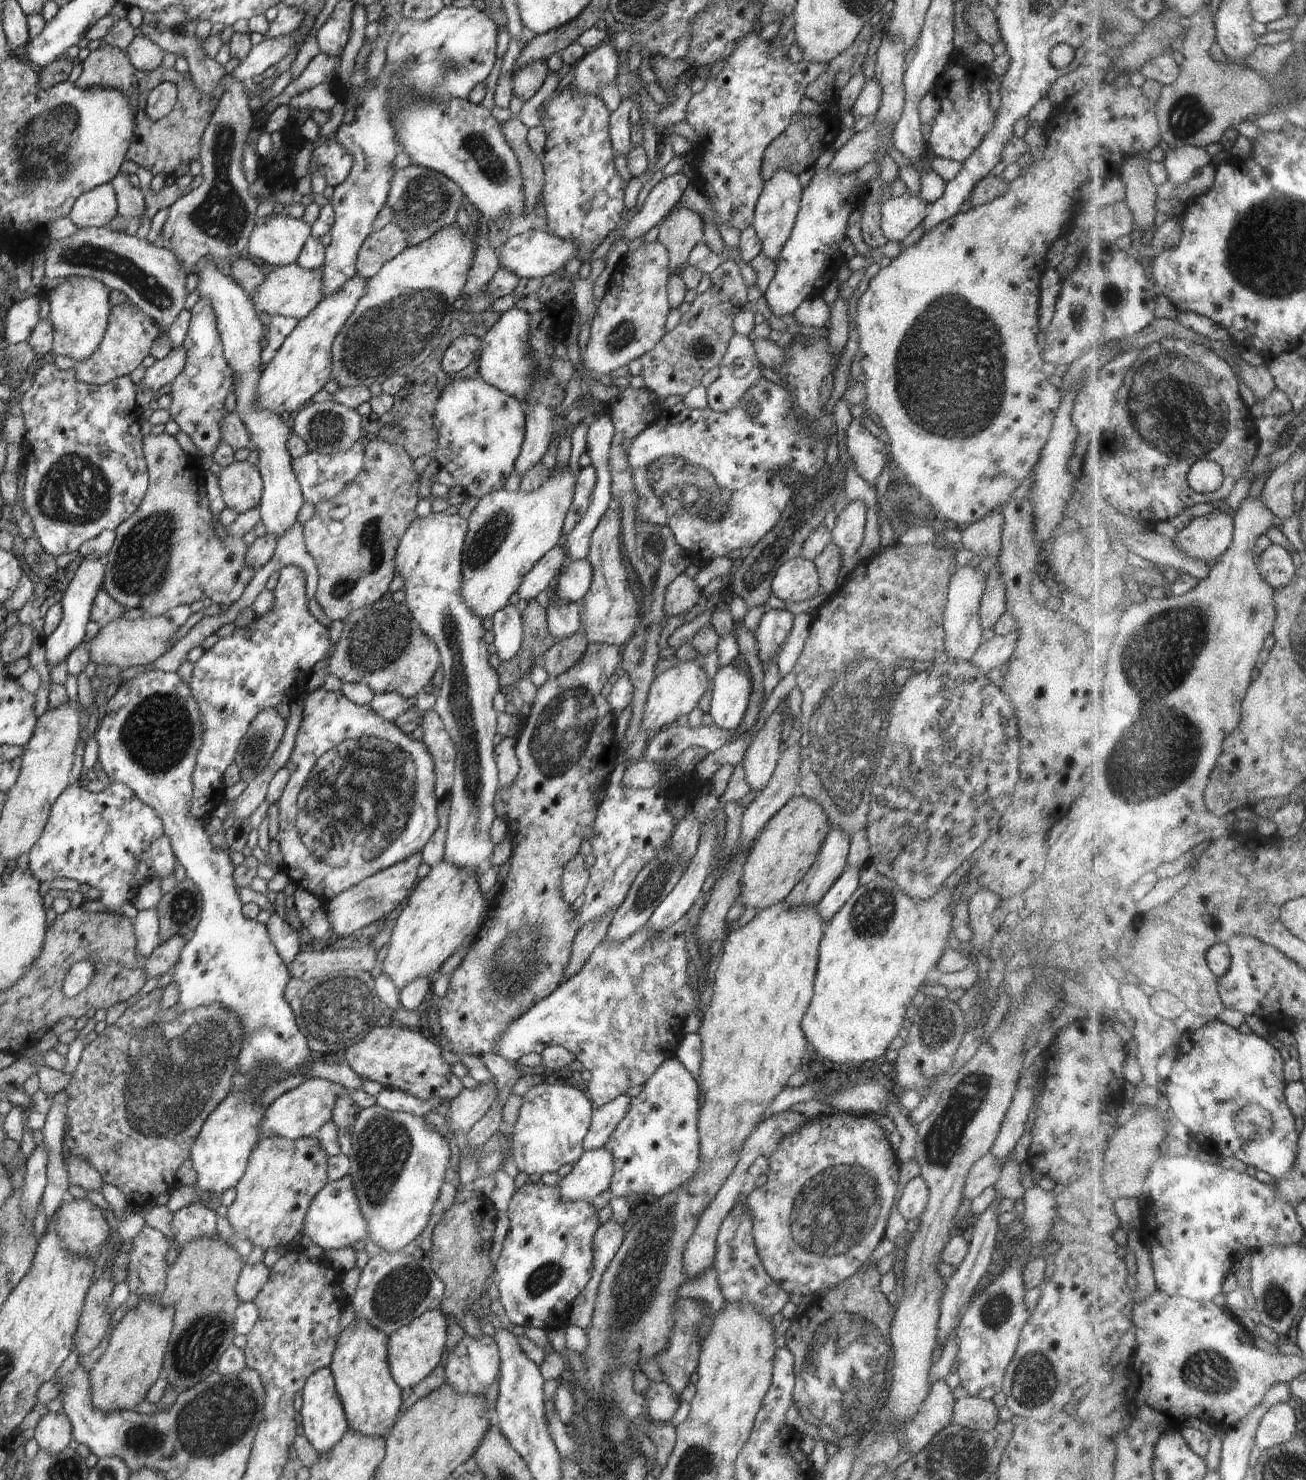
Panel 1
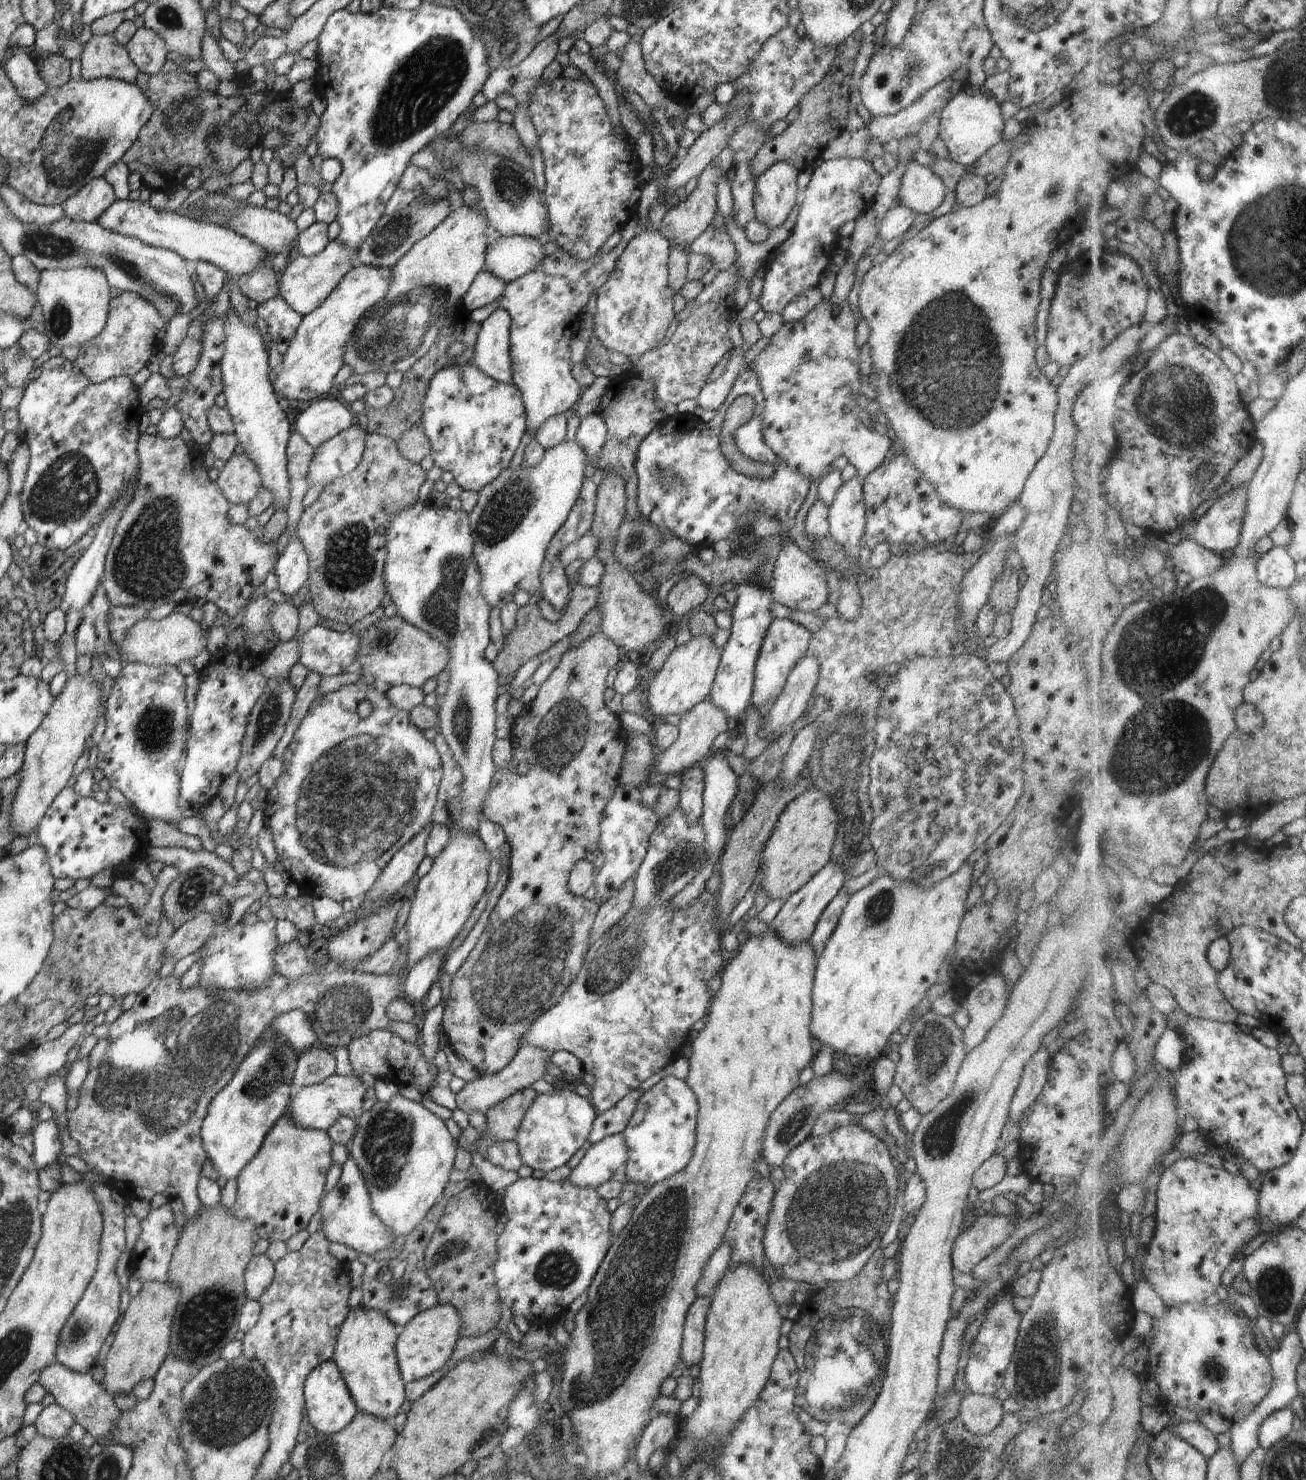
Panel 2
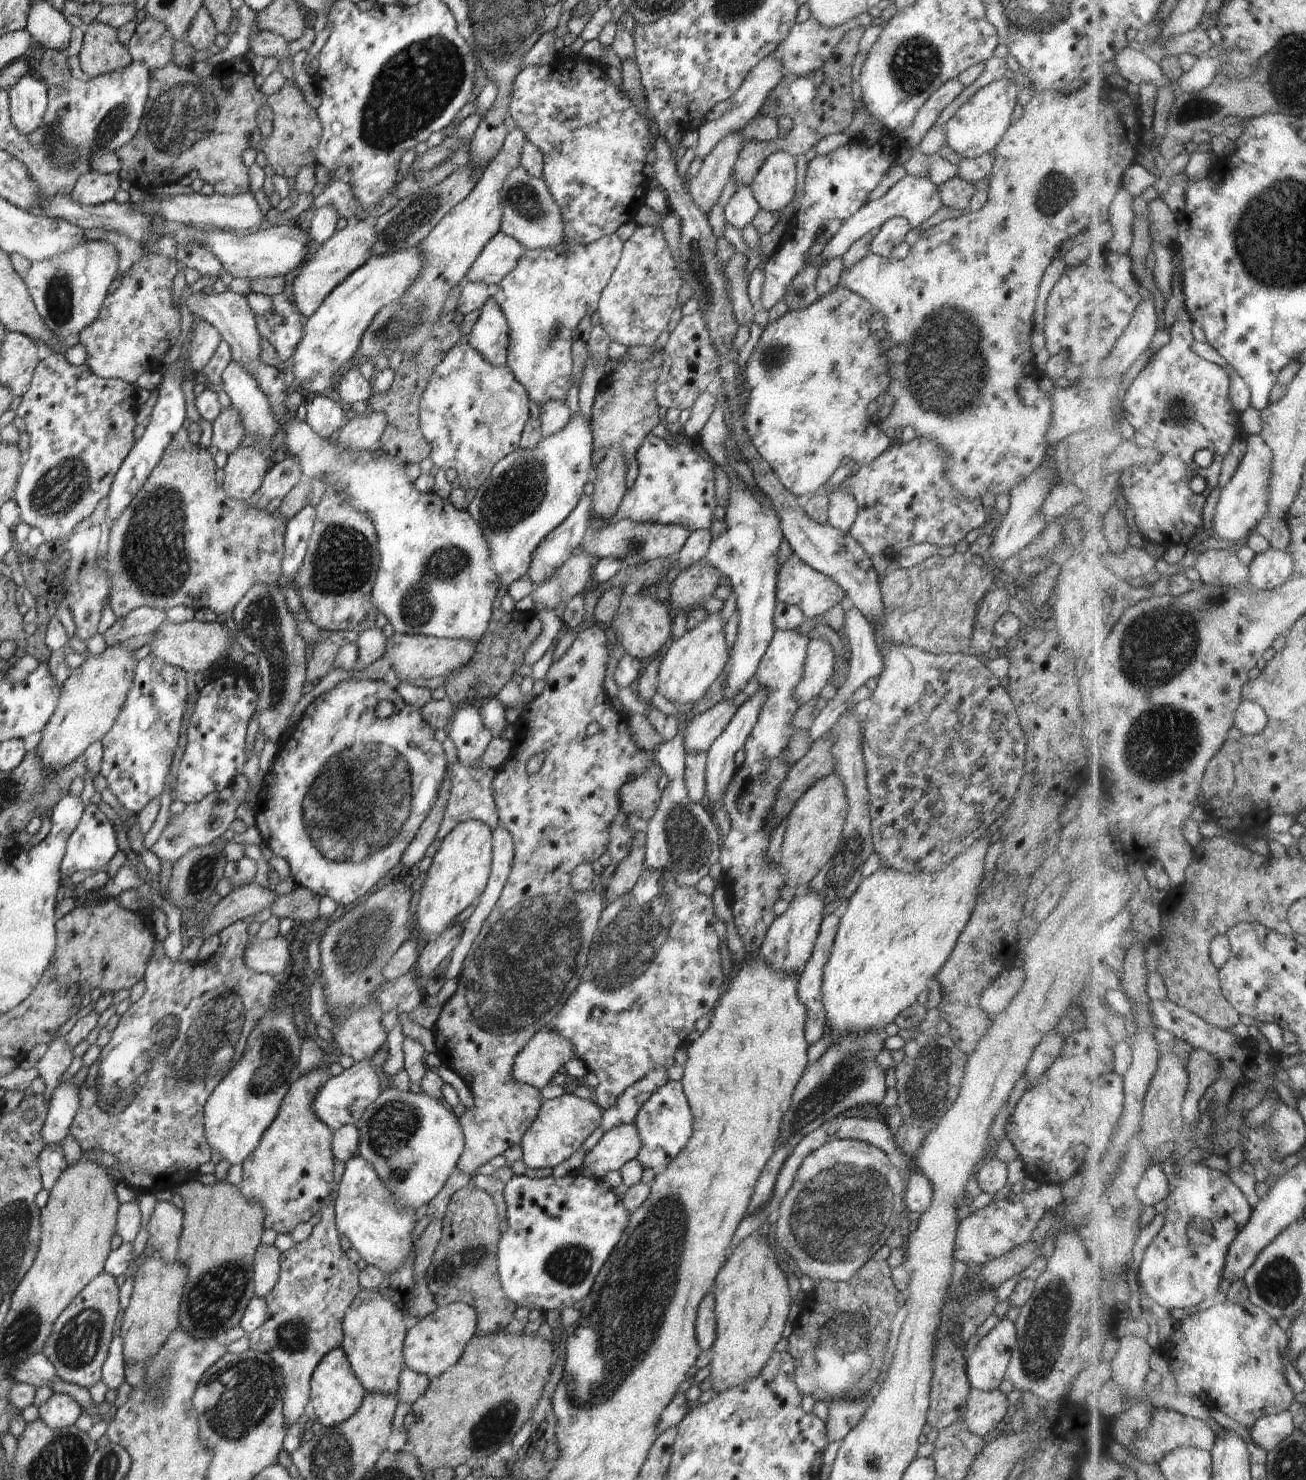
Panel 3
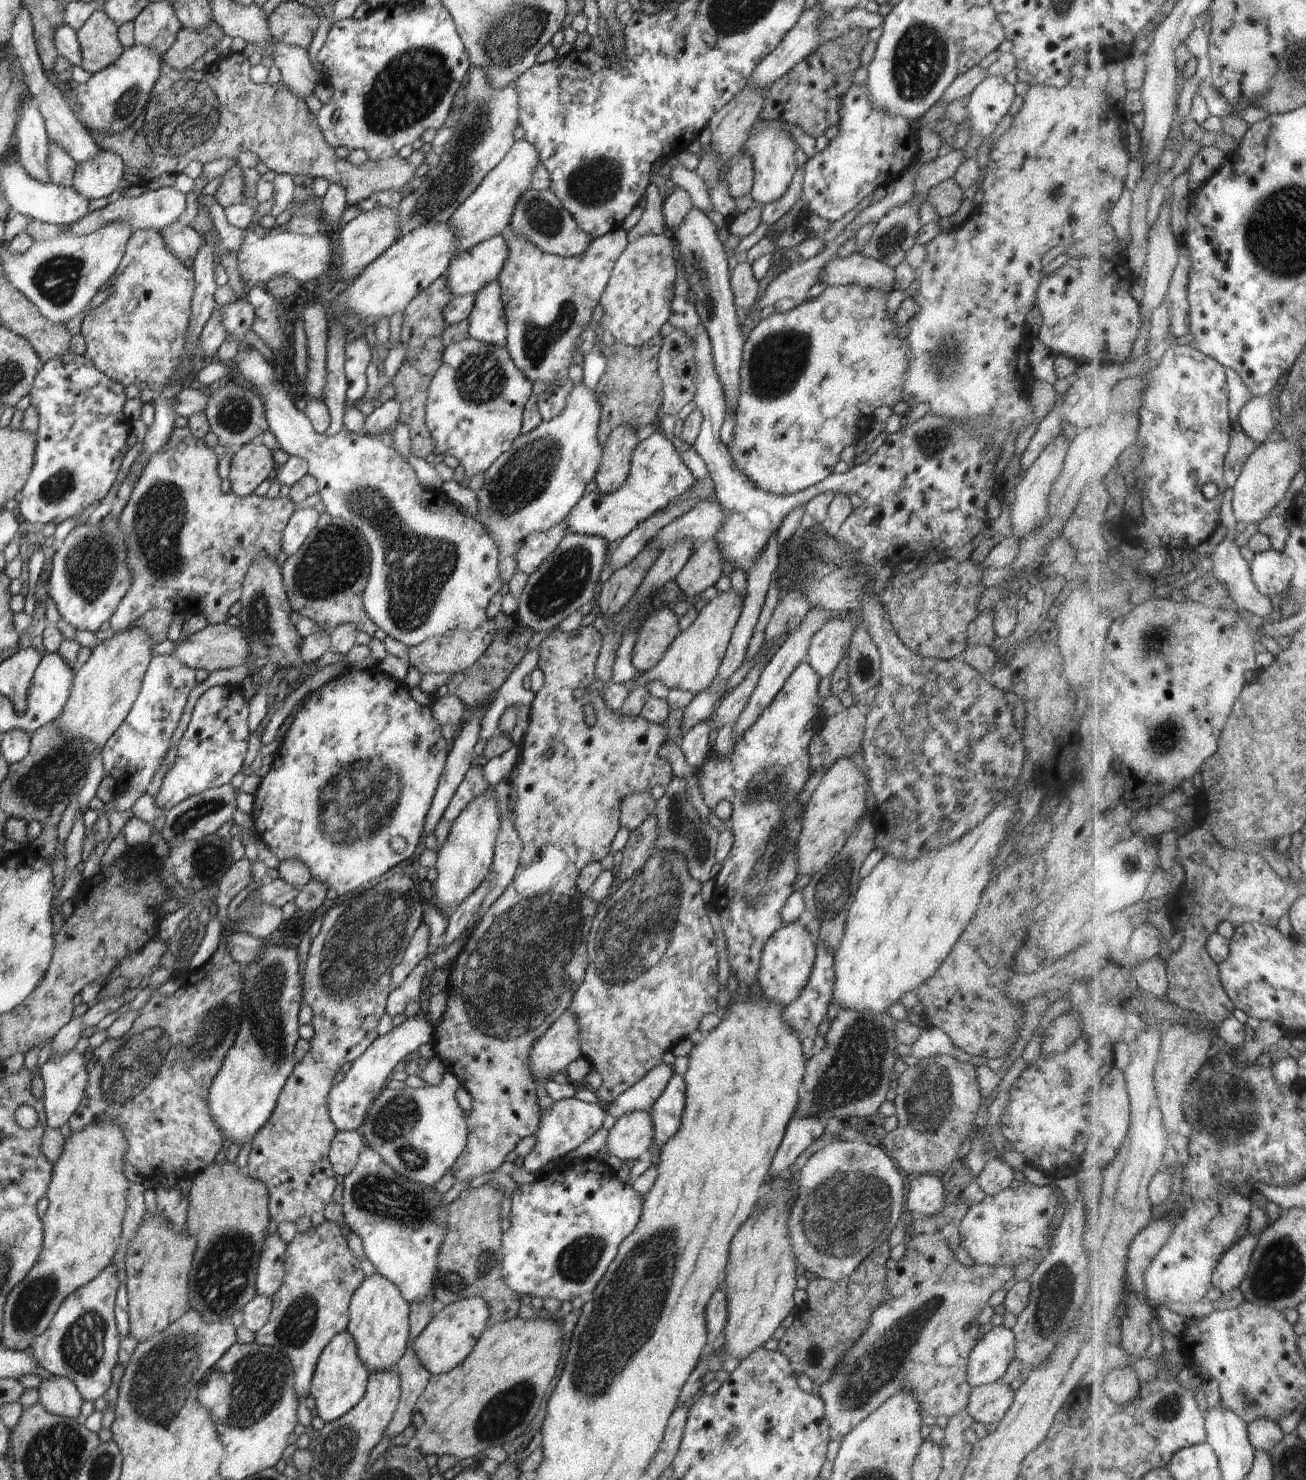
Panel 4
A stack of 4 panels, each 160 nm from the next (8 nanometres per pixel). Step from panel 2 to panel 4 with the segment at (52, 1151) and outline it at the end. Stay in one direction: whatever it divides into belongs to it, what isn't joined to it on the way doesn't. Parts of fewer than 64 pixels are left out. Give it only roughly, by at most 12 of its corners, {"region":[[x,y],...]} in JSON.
{"region":[[74,1048],[38,1068],[47,1126],[76,1112],[89,1079]]}

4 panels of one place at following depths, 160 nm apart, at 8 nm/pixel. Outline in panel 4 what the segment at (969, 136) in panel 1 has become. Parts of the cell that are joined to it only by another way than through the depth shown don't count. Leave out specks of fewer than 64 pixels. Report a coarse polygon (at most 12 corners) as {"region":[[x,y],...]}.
{"region":[[987,76],[969,94],[971,136],[984,139],[1016,96],[1001,76]]}

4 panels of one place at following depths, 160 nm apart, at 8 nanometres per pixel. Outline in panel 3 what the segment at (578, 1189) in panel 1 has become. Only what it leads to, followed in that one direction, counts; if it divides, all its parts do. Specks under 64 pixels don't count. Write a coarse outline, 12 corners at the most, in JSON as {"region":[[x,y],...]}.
{"region":[[634,1123],[611,1128],[578,1172],[600,1179],[636,1159]]}

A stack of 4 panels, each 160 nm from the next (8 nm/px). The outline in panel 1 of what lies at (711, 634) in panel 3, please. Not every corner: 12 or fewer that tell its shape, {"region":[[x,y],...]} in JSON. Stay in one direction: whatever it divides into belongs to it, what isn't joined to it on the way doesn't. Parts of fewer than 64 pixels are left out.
{"region":[[700,654],[657,674],[642,728],[684,721],[710,681]]}

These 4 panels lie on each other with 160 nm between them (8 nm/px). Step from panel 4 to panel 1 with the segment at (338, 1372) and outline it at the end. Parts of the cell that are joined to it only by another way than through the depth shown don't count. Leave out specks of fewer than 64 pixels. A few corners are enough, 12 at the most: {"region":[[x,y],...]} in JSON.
{"region":[[329,1367],[303,1388],[302,1428],[318,1453],[349,1429]]}

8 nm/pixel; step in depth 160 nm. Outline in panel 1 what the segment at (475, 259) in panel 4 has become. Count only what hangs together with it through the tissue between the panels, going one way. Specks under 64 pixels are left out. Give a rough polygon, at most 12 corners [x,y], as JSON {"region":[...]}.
{"region":[[529,229],[497,248],[502,268],[541,279],[564,268],[580,246]]}

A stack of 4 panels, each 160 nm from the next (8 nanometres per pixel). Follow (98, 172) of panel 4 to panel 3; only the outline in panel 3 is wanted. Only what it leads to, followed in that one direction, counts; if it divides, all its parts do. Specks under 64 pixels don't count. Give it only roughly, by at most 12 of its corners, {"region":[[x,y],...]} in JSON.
{"region":[[90,170],[74,185],[71,197],[81,205],[114,200],[118,174]]}

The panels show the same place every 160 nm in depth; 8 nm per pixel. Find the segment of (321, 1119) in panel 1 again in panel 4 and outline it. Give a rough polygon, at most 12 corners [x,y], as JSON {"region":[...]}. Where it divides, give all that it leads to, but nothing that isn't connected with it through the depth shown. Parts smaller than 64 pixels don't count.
{"region":[[425,1009],[352,1063],[327,1096],[337,1131],[359,1131],[408,1054],[432,1042]]}

